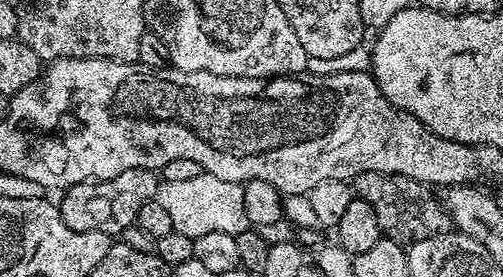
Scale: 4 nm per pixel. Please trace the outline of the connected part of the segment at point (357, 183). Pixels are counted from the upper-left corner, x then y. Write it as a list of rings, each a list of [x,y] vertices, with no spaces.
[[[360,172],[360,176],[352,179],[352,189],[357,197],[372,204],[376,220],[380,220],[382,236],[398,242],[404,248],[412,242],[451,233],[450,214],[442,205],[441,197],[424,182],[399,174]]]

